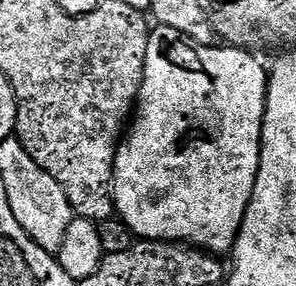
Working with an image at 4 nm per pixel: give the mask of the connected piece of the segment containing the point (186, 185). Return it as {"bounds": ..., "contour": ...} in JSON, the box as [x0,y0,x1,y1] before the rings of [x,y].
{"bounds":[111,29,263,257],"contour":[[[153,29],[149,39],[147,35],[147,46],[143,51],[143,66],[141,68],[141,82],[137,93],[137,102],[135,104],[135,114],[131,119],[131,126],[128,128],[127,134],[120,140],[117,148],[117,158],[113,161],[113,174],[111,176],[111,194],[115,200],[115,211],[122,223],[133,232],[134,236],[140,237],[145,241],[180,241],[185,245],[192,245],[198,249],[204,249],[206,252],[212,253],[218,257],[224,256],[237,242],[237,229],[245,216],[245,204],[253,196],[253,181],[255,178],[255,168],[261,160],[261,117],[263,114],[263,71],[261,75],[261,67],[257,63],[253,63],[254,56],[246,52],[243,47],[231,47],[228,45],[217,45],[221,47],[213,47],[214,45],[191,45],[190,40],[182,37],[177,31],[168,29]]]}

